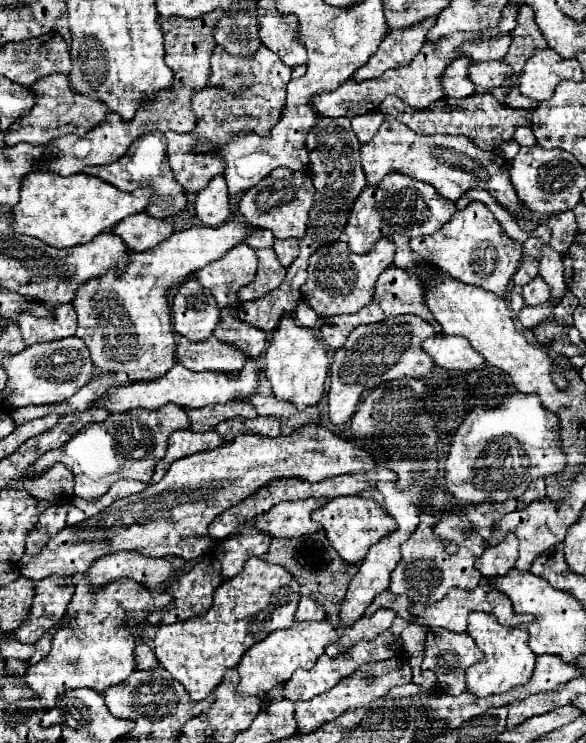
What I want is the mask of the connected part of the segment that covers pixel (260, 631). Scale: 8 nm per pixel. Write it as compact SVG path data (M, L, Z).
M250 558L238 576L220 584L220 588L214 592L212 608L202 618L190 618L186 622L176 622L172 626L158 626L158 632L154 636L154 654L158 662L186 688L190 700L200 702L220 684L228 668L238 666L242 654L252 644L262 642L274 630L292 626L298 600L300 600L300 586L298 582L294 582L288 570L284 570L282 566L268 564L262 558Z

